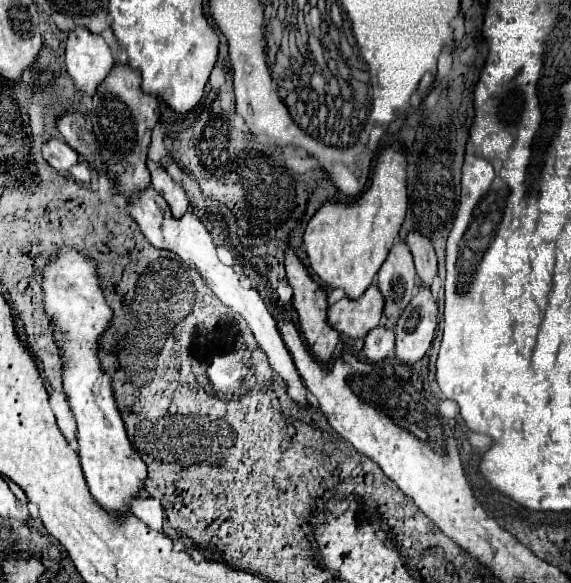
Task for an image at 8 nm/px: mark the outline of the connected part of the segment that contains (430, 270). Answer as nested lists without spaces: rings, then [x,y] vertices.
[[[410,230],[406,236],[406,242],[410,246],[410,252],[414,256],[414,264],[416,264],[416,272],[418,272],[418,282],[430,286],[432,278],[436,274],[436,254],[434,254],[434,246],[430,242],[430,238],[422,236],[416,230]]]

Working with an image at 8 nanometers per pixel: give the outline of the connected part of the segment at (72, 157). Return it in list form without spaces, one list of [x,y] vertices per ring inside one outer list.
[[[54,136],[42,144],[42,156],[52,168],[56,168],[60,172],[66,172],[70,166],[78,164],[78,154],[58,136]]]

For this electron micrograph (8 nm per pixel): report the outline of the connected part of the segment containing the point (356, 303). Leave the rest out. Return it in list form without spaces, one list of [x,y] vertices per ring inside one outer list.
[[[372,284],[358,300],[344,296],[328,308],[328,322],[334,330],[350,336],[362,338],[380,324],[384,316],[384,296],[378,284]]]

